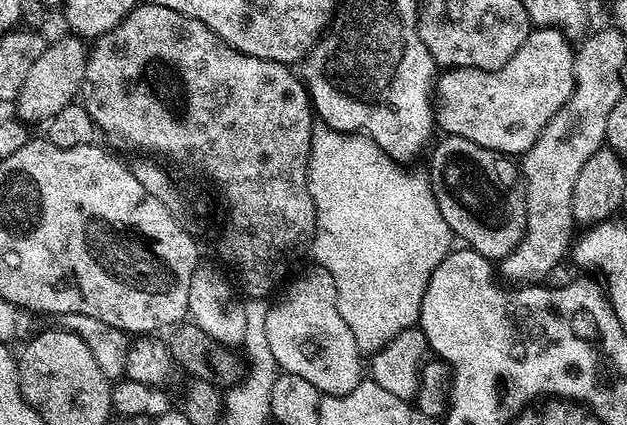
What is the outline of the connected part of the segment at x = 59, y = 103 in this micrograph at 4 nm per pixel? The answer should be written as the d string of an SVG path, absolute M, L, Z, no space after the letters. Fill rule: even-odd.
M66 33L66 36L63 39L58 39L55 41L47 42L46 48L44 49L44 53L40 53L40 57L36 60L36 65L32 65L32 69L28 69L28 77L24 77L24 85L20 85L20 93L18 94L16 100L16 106L18 106L18 112L16 112L17 118L21 120L21 122L27 125L33 125L33 123L38 123L38 125L44 125L50 120L52 117L56 117L56 113L60 113L60 109L64 109L64 105L68 105L69 103L75 102L79 98L78 96L78 87L80 91L80 84L84 80L84 69L86 68L86 57L88 54L88 47L83 40L75 37L73 34Z

